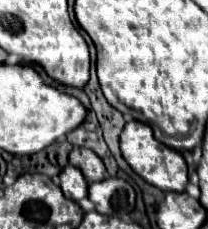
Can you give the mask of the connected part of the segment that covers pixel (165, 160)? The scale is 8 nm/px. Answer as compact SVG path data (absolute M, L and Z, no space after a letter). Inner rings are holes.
M129 120L121 132L121 152L127 164L151 186L163 190L163 192L183 192L187 186L187 162L181 152L171 150L169 146L155 140L153 130L149 124L139 120ZM181 154L181 156L179 156Z

